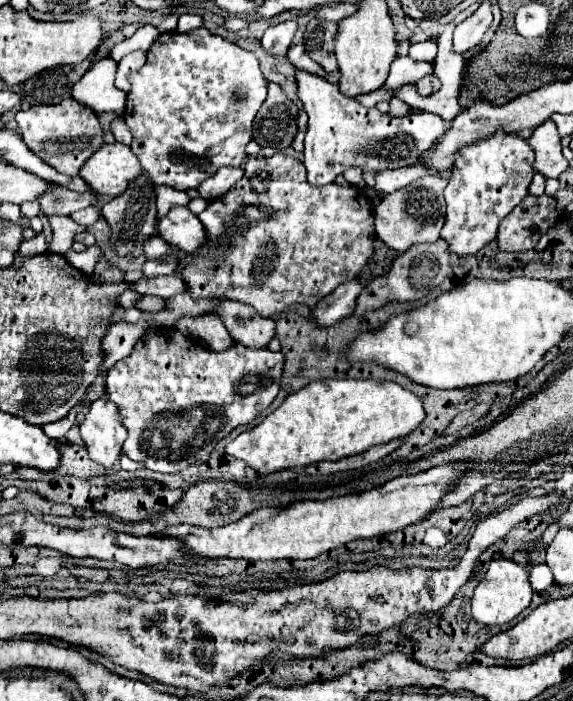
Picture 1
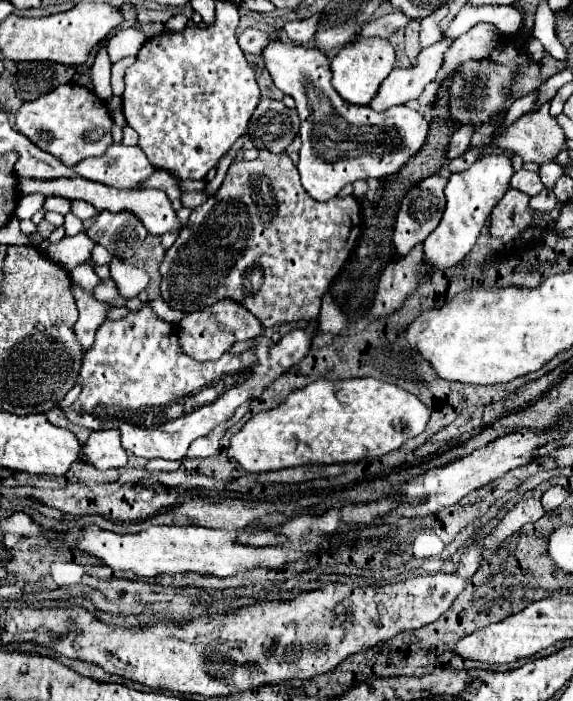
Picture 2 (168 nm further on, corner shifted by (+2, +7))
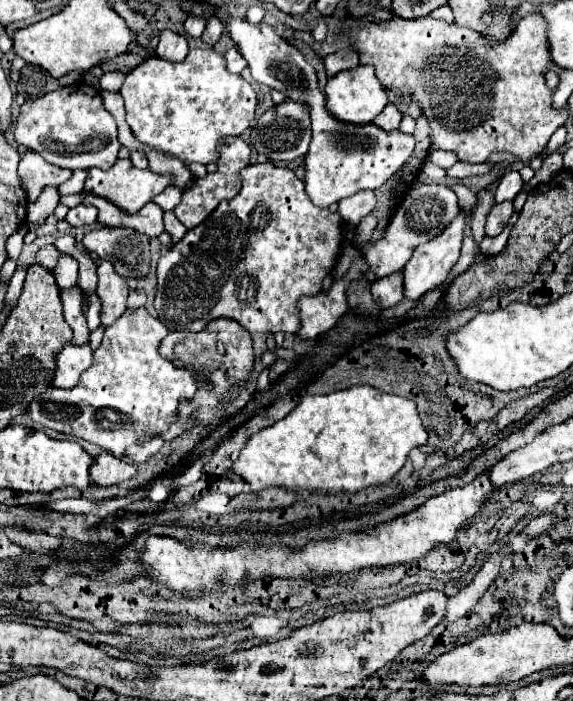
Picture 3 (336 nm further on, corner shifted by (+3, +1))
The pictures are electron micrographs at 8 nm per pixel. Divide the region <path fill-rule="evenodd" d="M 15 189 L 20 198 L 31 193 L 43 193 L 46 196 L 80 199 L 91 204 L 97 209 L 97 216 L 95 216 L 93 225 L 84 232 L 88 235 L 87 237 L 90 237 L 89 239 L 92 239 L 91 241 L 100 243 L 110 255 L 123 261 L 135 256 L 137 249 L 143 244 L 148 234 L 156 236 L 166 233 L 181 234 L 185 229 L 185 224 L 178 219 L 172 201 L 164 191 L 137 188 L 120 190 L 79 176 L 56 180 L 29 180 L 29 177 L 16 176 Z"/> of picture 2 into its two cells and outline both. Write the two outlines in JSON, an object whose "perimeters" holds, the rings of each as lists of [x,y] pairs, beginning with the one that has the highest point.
{"perimeters":[[[[79,176],[71,178],[59,178],[56,180],[29,180],[29,177],[15,177],[15,189],[17,195],[26,197],[31,193],[43,193],[46,196],[66,197],[66,199],[80,199],[91,204],[97,212],[108,210],[109,212],[132,212],[140,221],[142,221],[145,229],[149,234],[161,236],[166,233],[181,234],[185,229],[185,224],[180,222],[178,214],[174,211],[172,201],[164,191],[155,189],[139,190],[137,188],[130,188],[125,190],[108,187],[104,184],[83,179]]],[[[97,212],[88,231],[84,231],[94,243],[100,243],[113,257],[125,261],[135,256],[149,231],[132,212]]]]}

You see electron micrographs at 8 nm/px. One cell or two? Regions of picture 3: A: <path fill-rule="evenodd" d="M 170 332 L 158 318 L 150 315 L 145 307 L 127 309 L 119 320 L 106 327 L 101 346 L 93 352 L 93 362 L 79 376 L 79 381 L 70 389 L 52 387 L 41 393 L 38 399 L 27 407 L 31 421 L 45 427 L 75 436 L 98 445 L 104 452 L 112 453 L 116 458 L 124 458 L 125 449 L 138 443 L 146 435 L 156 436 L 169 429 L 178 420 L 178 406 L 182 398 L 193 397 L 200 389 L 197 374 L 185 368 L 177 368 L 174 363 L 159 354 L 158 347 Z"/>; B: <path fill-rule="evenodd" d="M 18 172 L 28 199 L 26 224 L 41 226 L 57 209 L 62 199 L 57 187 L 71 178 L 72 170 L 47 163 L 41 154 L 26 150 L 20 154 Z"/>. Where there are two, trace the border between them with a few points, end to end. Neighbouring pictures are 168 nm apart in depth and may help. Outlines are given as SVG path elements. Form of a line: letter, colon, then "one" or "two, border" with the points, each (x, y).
A: one
B: two, border (56, 188), (48, 184), (35, 200), (28, 202)

